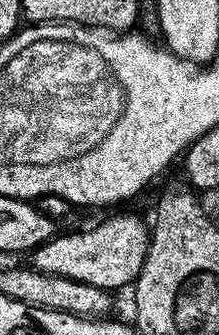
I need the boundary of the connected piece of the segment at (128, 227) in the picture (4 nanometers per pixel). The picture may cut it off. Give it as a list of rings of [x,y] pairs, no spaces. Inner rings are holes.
[[[110,216],[107,220],[99,222],[95,228],[86,228],[83,232],[70,232],[67,236],[55,235],[53,240],[48,240],[35,248],[32,253],[33,267],[40,272],[46,272],[49,276],[63,276],[69,280],[75,280],[81,284],[91,284],[97,288],[115,290],[133,285],[138,279],[142,263],[146,257],[146,251],[150,245],[151,229],[138,216]]]

